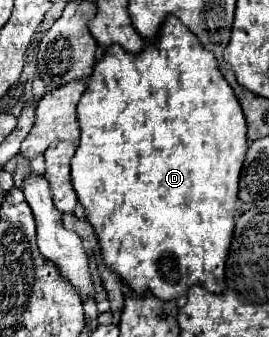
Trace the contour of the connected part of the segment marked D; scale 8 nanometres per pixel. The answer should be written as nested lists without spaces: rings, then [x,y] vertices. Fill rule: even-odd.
[[[168,17],[160,29],[160,37],[154,43],[150,43],[140,55],[130,55],[118,45],[106,51],[106,55],[96,63],[88,87],[78,103],[78,119],[82,133],[80,133],[80,145],[72,157],[72,183],[78,193],[78,201],[84,205],[84,217],[94,227],[106,267],[110,267],[140,297],[154,295],[164,301],[176,301],[182,295],[186,295],[192,285],[200,285],[210,293],[222,293],[226,257],[234,235],[236,201],[240,189],[238,181],[248,151],[248,137],[246,137],[246,119],[242,115],[242,107],[234,91],[228,87],[222,71],[218,69],[216,57],[202,47],[198,37],[186,25],[182,25],[176,17]]]

